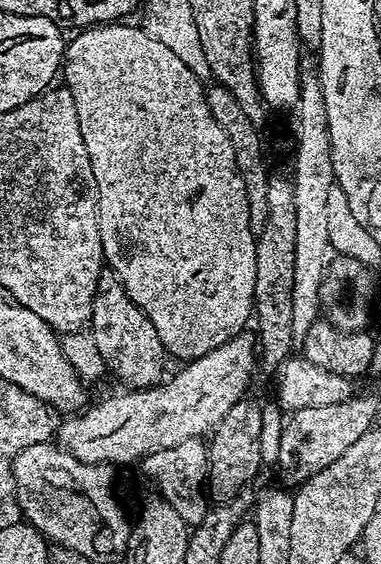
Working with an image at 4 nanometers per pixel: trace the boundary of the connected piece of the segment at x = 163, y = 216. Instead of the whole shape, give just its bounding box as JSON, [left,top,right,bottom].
[62,22,256,362]

